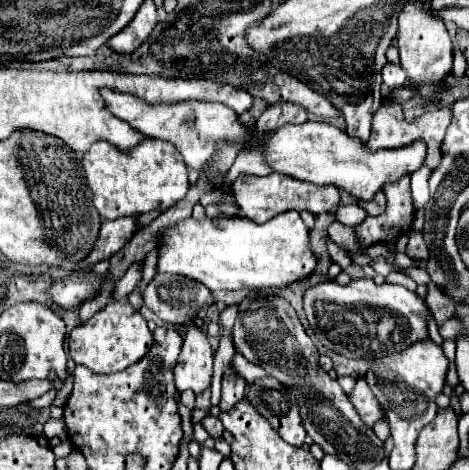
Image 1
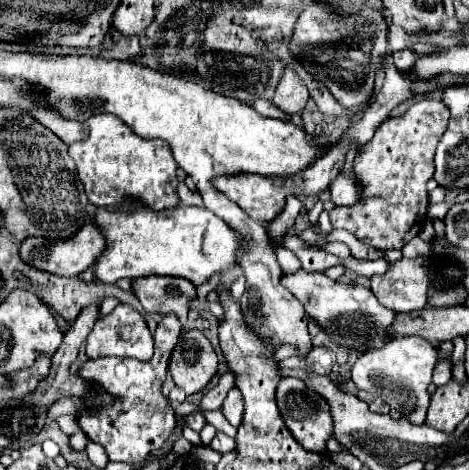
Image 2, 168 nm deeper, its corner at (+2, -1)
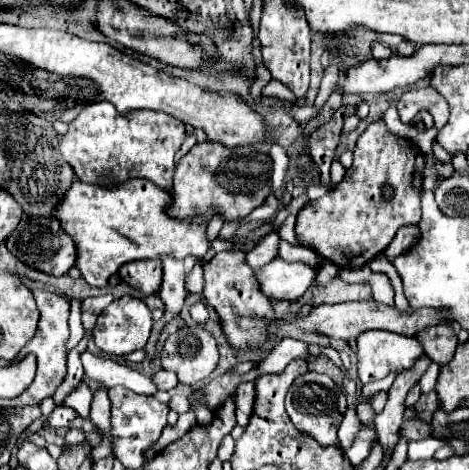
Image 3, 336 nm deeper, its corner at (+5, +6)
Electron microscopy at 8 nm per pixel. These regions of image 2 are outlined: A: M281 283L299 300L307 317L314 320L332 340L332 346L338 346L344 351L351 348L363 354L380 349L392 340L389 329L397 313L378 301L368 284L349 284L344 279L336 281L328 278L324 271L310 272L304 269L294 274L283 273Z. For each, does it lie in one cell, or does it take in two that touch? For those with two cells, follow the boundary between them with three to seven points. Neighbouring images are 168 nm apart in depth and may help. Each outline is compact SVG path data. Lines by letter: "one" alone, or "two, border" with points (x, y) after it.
A: one

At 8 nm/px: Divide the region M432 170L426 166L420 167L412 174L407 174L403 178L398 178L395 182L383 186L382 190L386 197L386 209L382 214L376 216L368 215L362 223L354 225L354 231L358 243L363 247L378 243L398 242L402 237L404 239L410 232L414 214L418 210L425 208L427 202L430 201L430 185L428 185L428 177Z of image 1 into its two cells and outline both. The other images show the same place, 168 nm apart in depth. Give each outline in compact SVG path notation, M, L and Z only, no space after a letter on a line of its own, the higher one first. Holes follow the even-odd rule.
M426 166L420 167L417 171L411 174L411 195L414 209L416 211L425 208L427 202L430 201L430 185L428 185L428 177L432 170Z
M411 174L398 178L395 182L383 186L386 197L386 209L376 216L368 215L362 223L354 225L358 243L363 247L378 243L398 242L410 232L414 221L414 209L411 193Z

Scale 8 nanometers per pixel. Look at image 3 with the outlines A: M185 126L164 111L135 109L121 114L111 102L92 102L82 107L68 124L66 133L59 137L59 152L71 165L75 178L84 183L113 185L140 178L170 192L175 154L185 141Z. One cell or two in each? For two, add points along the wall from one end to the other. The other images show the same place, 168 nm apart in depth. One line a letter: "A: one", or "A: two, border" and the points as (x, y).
A: one

